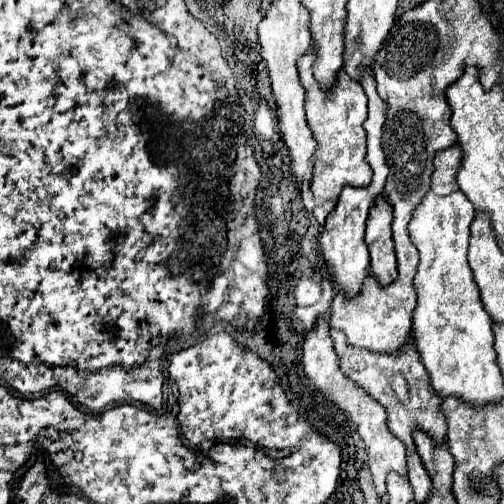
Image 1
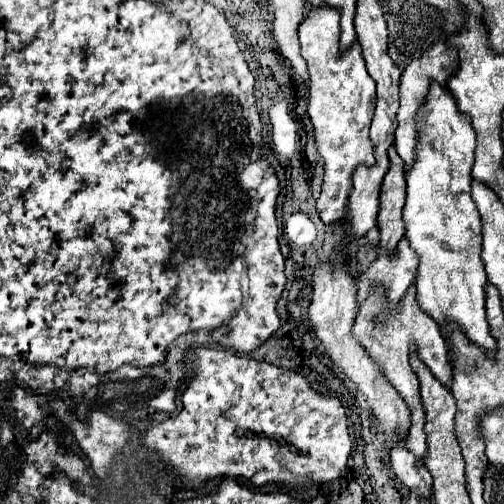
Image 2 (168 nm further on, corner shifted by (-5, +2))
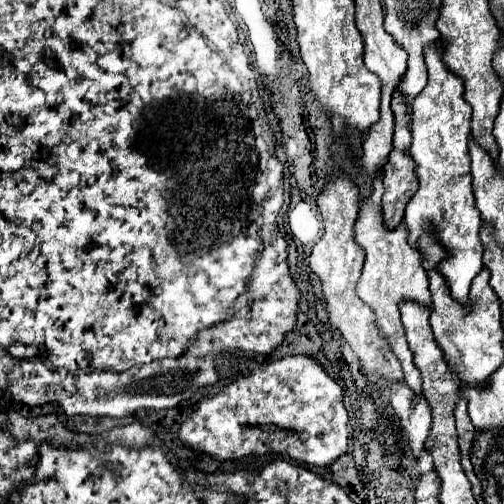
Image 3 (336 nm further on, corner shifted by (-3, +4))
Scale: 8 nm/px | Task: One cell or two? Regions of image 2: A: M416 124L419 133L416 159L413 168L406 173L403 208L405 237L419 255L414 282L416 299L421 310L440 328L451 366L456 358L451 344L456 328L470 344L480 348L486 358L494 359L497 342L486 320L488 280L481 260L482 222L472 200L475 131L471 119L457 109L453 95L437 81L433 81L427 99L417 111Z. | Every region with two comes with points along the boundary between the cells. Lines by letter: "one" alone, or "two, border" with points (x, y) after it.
A: one

